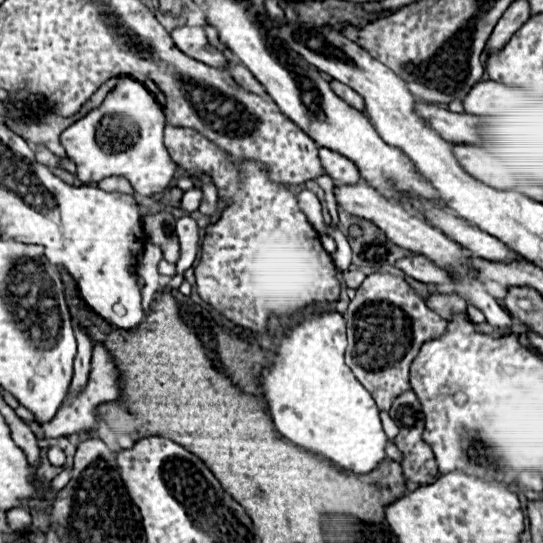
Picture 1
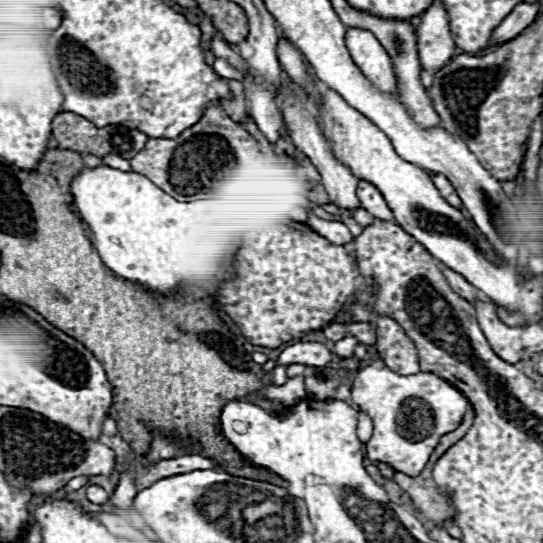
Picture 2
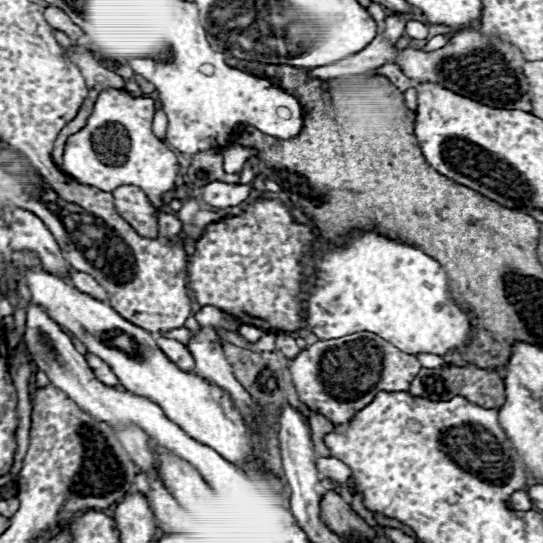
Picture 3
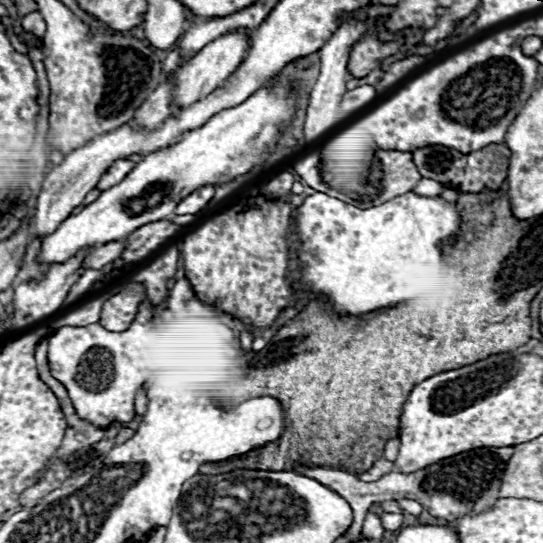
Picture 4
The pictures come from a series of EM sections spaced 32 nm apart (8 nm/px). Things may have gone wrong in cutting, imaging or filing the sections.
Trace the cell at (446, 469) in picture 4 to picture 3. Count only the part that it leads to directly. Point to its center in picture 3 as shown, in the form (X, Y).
(486, 68)

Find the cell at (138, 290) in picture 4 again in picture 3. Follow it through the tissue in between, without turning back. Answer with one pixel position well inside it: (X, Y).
(130, 200)

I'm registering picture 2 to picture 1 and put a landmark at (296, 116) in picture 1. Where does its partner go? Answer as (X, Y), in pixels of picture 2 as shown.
(425, 241)

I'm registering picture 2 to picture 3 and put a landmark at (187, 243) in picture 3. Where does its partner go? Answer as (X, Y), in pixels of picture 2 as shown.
(350, 309)

